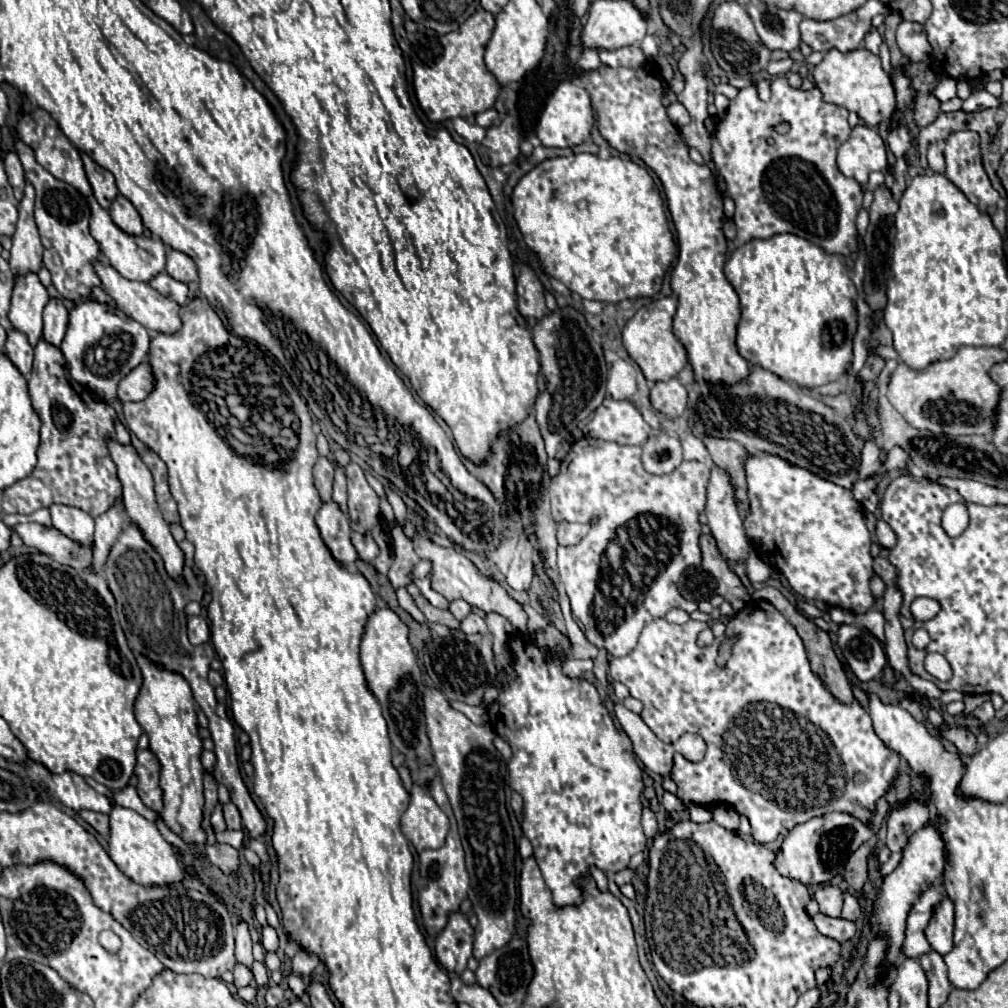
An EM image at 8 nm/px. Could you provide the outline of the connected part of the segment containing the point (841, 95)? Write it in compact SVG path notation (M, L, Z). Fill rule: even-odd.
M859 48L845 54L839 50L829 50L825 58L813 68L813 78L825 102L843 106L849 112L857 112L867 126L879 126L895 112L893 84L881 68L881 58L871 54L867 48Z

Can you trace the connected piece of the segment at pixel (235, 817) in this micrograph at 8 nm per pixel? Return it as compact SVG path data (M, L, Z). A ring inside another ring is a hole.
M229 802L229 804L223 806L223 816L225 816L227 828L231 828L231 830L241 830L241 816L239 816L239 810L235 808L233 802Z

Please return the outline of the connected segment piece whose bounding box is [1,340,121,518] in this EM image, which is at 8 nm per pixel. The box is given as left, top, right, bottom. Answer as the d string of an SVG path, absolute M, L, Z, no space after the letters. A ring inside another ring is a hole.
M39 340L35 346L35 362L33 370L27 376L29 396L33 410L41 420L41 444L37 448L37 466L35 470L9 486L3 492L1 508L5 514L33 514L39 508L49 508L49 504L65 504L73 508L81 508L89 516L97 518L107 512L111 506L121 502L121 482L117 480L115 464L109 458L105 438L115 436L113 422L117 418L111 404L94 398L91 392L69 378L65 368L65 358L61 350ZM53 408L65 408L53 416Z

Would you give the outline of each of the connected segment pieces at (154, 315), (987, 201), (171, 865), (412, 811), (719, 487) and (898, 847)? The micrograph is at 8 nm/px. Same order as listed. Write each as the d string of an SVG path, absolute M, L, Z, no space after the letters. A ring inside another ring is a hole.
M105 260L95 264L95 270L103 282L103 290L117 302L119 310L123 314L127 314L129 318L137 320L139 324L143 324L149 332L161 332L161 334L173 334L181 330L181 314L179 314L179 304L169 300L167 296L161 296L157 290L153 290L149 284L145 282L131 282L127 278L123 278L111 264L107 264Z
M955 132L945 140L945 162L947 162L947 170L945 176L967 196L969 202L973 202L981 212L985 214L993 214L997 210L997 200L999 194L997 190L993 190L983 164L981 164L981 154L979 154L979 136L975 132Z
M113 806L111 814L111 836L109 836L109 856L119 866L119 870L129 876L133 882L149 888L149 886L169 886L177 884L185 878L185 872L173 852L173 846L161 836L157 826L135 810Z
M413 784L409 794L411 804L401 816L401 832L417 852L425 848L441 848L449 832L449 820L445 812L419 784Z
M713 466L711 470L711 478L707 484L707 506L705 506L705 516L707 516L707 526L711 528L713 538L717 540L717 548L719 552L729 560L729 562L737 562L737 560L745 560L751 552L751 542L745 534L743 528L743 518L739 516L737 504L735 504L735 488L729 480L729 474L723 468Z
M913 800L905 804L905 808L889 812L887 818L887 848L891 852L901 852L905 848L907 838L927 826L931 822L931 814L927 802Z

